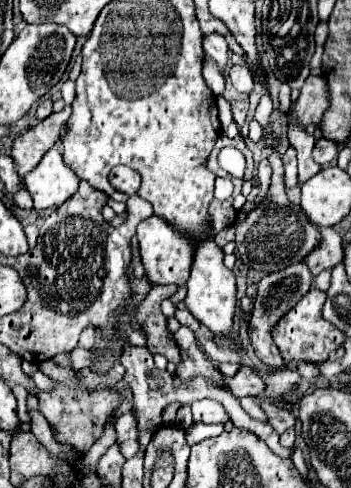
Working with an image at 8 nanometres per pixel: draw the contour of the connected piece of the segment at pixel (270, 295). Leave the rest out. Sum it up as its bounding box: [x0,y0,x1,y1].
[248,262,312,370]

